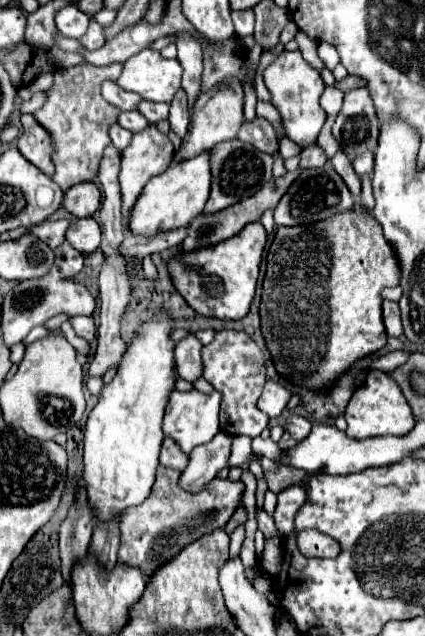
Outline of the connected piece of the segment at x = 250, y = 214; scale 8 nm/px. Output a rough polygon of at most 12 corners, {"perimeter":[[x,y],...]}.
{"perimeter":[[299,172],[269,180],[255,196],[199,214],[185,252],[215,246],[273,210]]}

